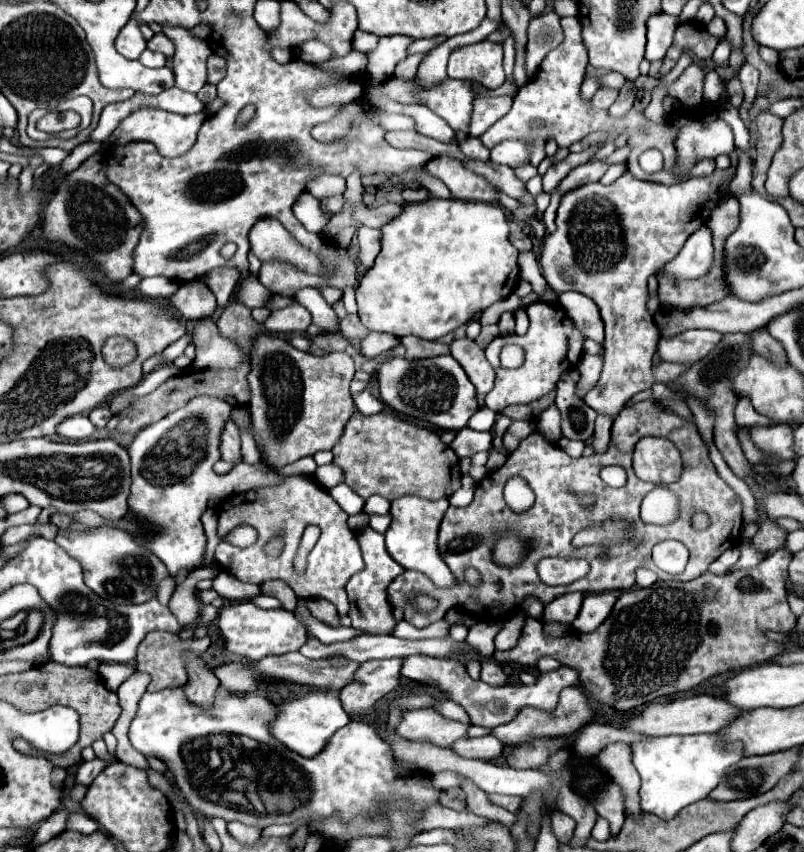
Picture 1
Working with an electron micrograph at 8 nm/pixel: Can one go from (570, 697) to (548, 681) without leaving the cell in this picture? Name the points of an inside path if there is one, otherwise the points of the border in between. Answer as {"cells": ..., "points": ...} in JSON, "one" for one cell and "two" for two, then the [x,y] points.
{"cells":"two","points":[[492,729],[498,725],[511,722],[519,713],[519,710],[524,707],[540,708],[546,711],[555,710],[559,694],[565,688],[579,685]]}

